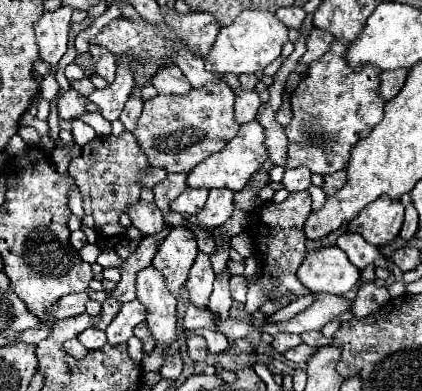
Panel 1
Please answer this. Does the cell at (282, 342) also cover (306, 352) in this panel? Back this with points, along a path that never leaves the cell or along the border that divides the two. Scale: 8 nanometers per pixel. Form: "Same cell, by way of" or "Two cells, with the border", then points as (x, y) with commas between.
Two cells, with the border (284, 355), (288, 350), (294, 349), (296, 346), (299, 346), (302, 343)

